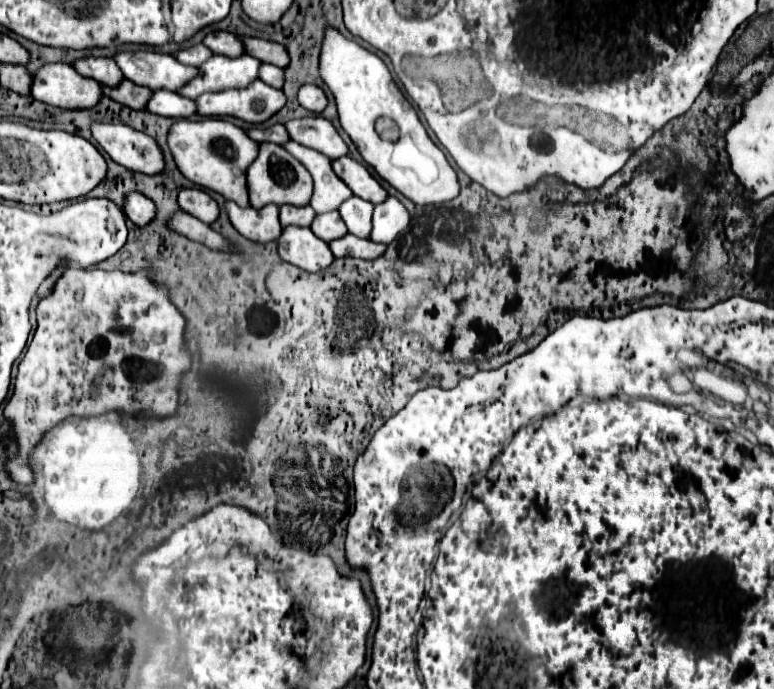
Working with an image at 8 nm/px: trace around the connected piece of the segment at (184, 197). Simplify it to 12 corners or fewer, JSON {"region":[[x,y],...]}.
{"region":[[201,188],[179,192],[187,214],[211,224],[219,216],[217,202]]}

